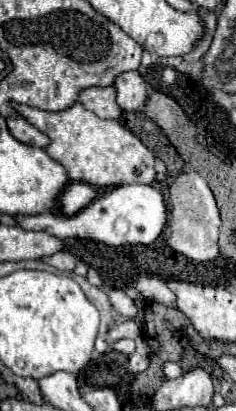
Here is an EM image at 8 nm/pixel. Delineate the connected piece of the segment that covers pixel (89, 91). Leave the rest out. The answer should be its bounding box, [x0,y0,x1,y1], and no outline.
[78,87,122,119]

